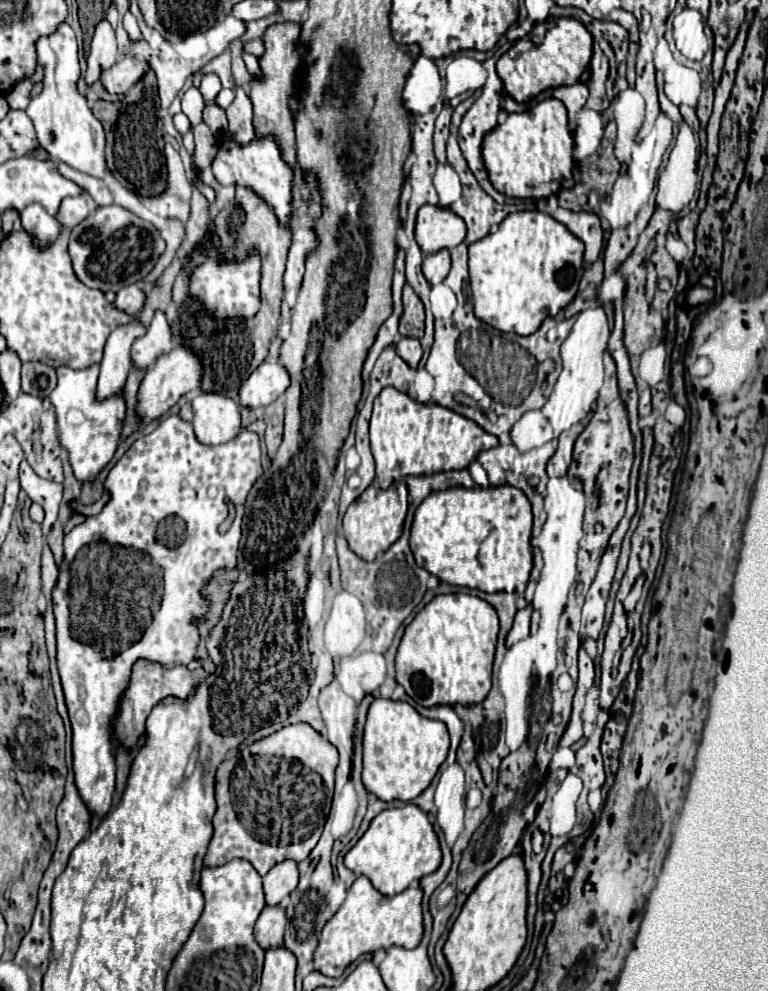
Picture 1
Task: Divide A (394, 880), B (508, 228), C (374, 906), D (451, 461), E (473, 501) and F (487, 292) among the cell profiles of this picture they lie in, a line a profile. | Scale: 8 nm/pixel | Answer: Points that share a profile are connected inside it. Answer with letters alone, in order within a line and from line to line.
A
B F
C
D
E

